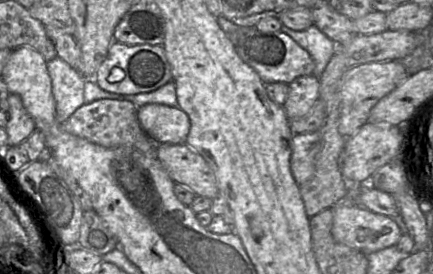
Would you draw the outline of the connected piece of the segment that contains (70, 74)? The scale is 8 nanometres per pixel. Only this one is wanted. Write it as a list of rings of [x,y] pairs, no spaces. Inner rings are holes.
[[[59,56],[47,62],[52,81],[52,92],[56,104],[56,118],[62,124],[85,104],[86,78]]]

